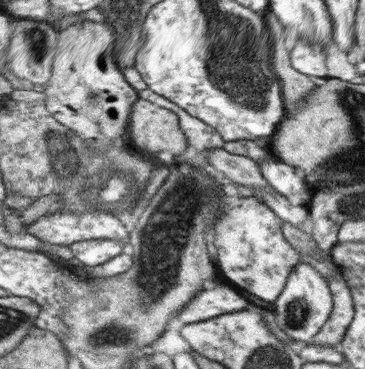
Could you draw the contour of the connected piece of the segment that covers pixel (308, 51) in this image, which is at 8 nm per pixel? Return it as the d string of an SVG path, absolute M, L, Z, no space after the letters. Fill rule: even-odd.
M298 40L289 52L289 61L294 70L321 81L326 78L324 65L326 55L327 52L320 43L306 43Z

